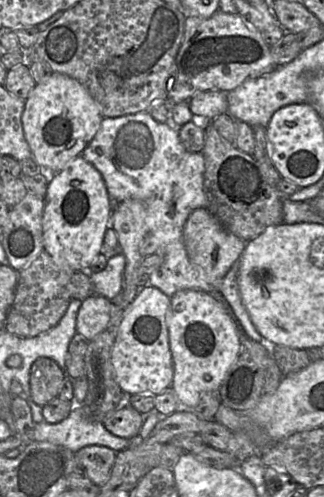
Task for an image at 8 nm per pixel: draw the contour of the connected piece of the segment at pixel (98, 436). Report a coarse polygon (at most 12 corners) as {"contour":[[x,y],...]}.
{"contour":[[75,405],[59,423],[35,423],[35,440],[74,453],[90,445],[119,452],[134,442],[87,419]]}

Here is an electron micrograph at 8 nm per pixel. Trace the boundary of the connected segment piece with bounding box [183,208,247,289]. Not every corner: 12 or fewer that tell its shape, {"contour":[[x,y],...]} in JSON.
{"contour":[[206,208],[189,215],[190,260],[216,289],[246,242]]}

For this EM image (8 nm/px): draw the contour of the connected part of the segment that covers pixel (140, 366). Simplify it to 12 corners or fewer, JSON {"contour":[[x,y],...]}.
{"contour":[[139,290],[111,351],[127,396],[157,396],[174,367],[171,297]]}

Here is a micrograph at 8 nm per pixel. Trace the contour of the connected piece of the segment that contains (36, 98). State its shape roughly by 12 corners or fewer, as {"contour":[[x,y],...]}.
{"contour":[[53,72],[21,121],[32,159],[57,173],[99,131],[99,106]]}

